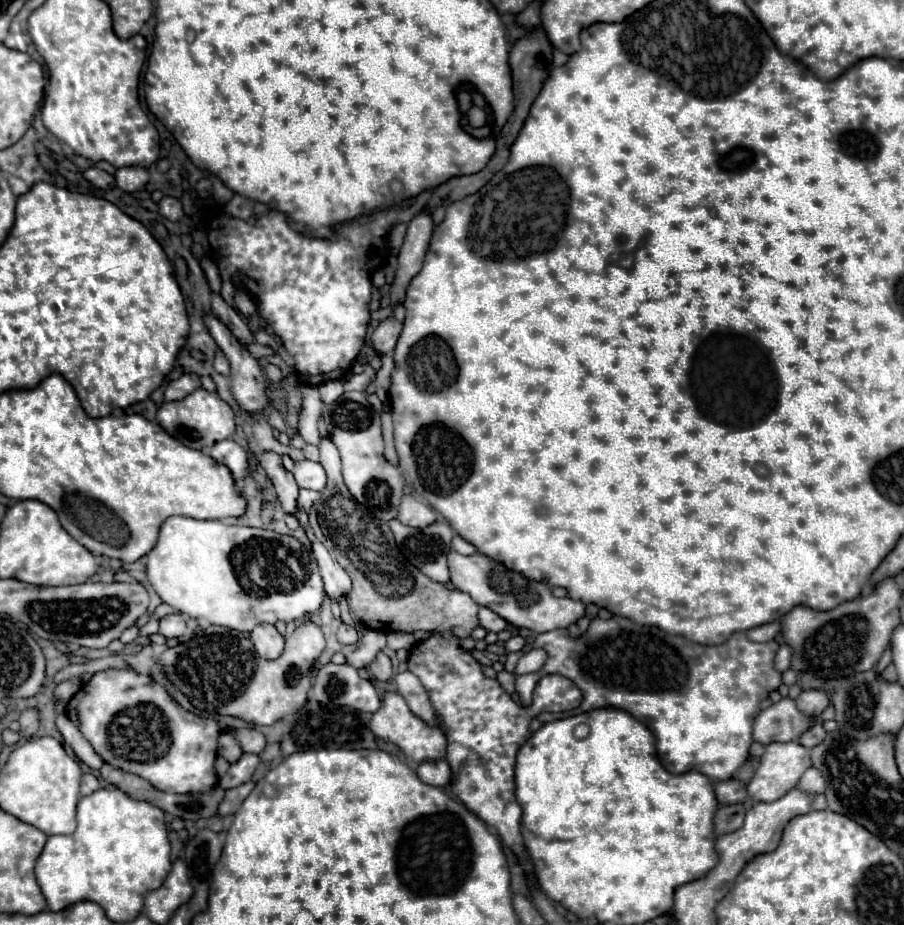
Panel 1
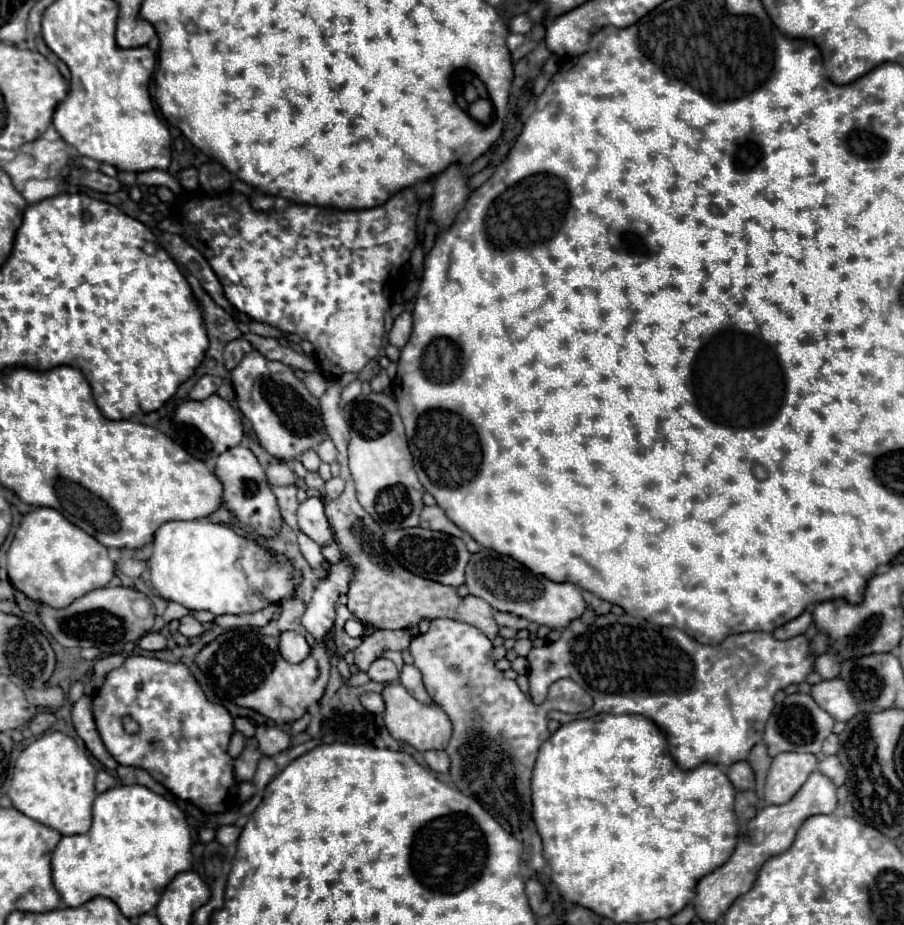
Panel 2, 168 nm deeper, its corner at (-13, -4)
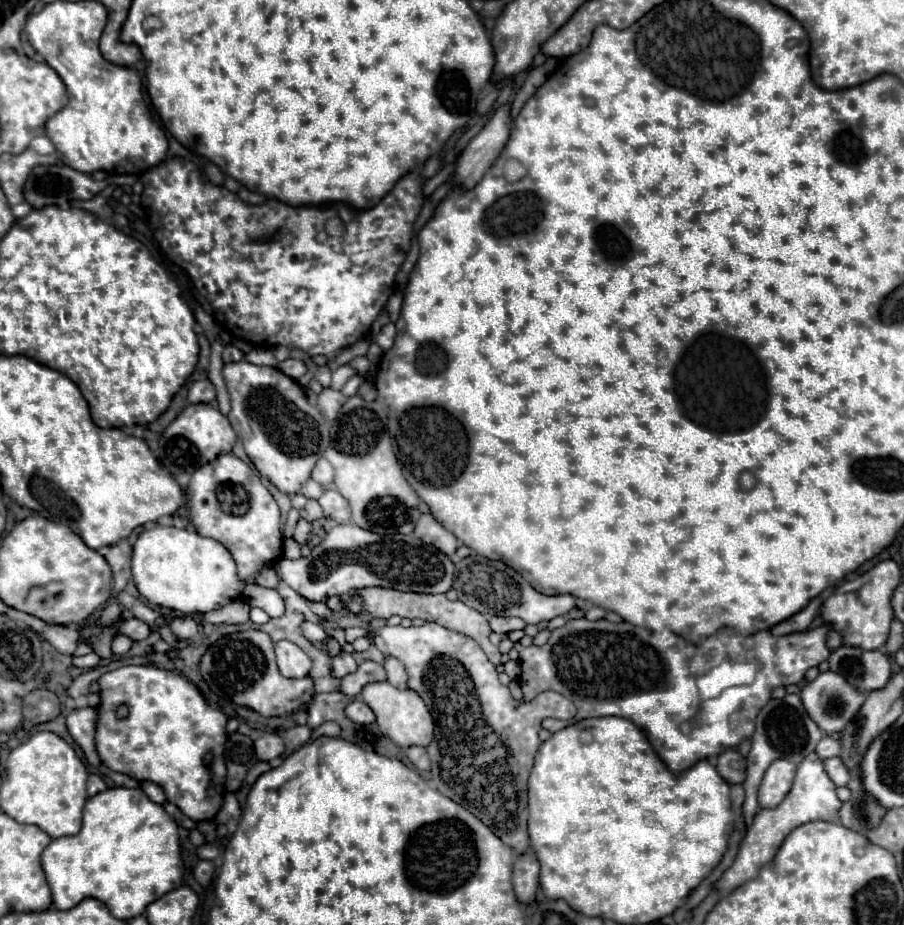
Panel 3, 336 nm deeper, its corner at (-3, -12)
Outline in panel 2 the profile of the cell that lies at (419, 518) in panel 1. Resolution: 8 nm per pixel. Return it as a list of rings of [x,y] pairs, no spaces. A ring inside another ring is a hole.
[[[423,506],[421,518],[419,518],[419,526],[421,528],[429,528],[429,530],[439,530],[445,532],[449,536],[463,536],[463,530],[457,528],[439,506]]]

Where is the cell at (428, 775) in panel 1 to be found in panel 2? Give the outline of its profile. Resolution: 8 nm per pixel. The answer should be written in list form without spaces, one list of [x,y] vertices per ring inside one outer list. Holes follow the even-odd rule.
[[[427,750],[425,752],[425,762],[437,774],[447,774],[449,766],[451,766],[451,758],[443,750]]]

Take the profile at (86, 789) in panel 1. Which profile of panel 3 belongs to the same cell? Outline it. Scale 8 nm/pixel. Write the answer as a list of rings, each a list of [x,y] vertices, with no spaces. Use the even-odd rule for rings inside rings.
[[[91,774],[89,776],[89,782],[87,782],[87,792],[89,792],[89,796],[95,796],[97,792],[103,792],[107,788],[107,784],[105,784],[105,780],[99,776],[99,774]]]

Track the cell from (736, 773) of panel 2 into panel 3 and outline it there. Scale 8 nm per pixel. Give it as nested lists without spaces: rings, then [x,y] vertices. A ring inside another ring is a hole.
[[[729,748],[717,758],[717,772],[727,782],[739,784],[745,780],[745,758],[739,754],[737,748]]]

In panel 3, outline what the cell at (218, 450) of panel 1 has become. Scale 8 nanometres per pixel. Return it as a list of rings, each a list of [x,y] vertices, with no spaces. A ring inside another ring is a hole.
[[[221,454],[213,462],[195,470],[187,486],[187,518],[197,534],[221,542],[233,556],[237,564],[237,574],[241,582],[255,582],[255,576],[263,566],[275,564],[283,556],[283,534],[281,534],[281,514],[271,492],[261,484],[259,476],[233,454]]]

